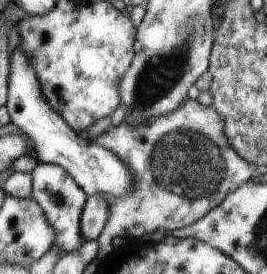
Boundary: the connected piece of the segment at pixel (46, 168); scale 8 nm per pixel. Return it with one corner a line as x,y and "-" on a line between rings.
37,162
31,174
33,180
30,199
36,201
42,208
47,221
55,229
55,241
53,243
58,244
63,249
63,254
86,243
80,233
81,215
87,200
84,190
63,167
56,164

